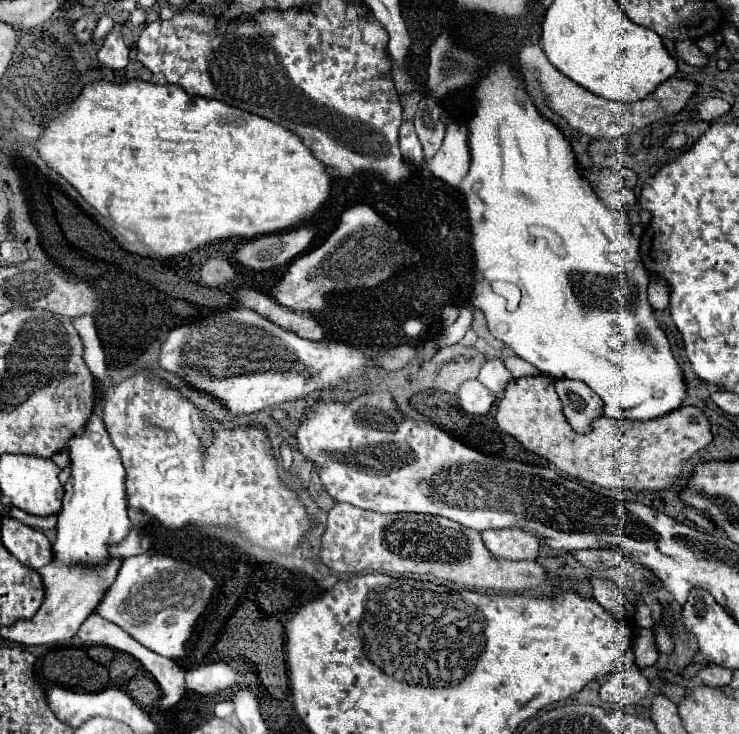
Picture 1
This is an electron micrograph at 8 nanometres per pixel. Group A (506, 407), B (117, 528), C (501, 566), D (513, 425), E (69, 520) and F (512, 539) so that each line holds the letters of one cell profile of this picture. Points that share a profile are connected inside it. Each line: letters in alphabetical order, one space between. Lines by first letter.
A D
B E
C
F

